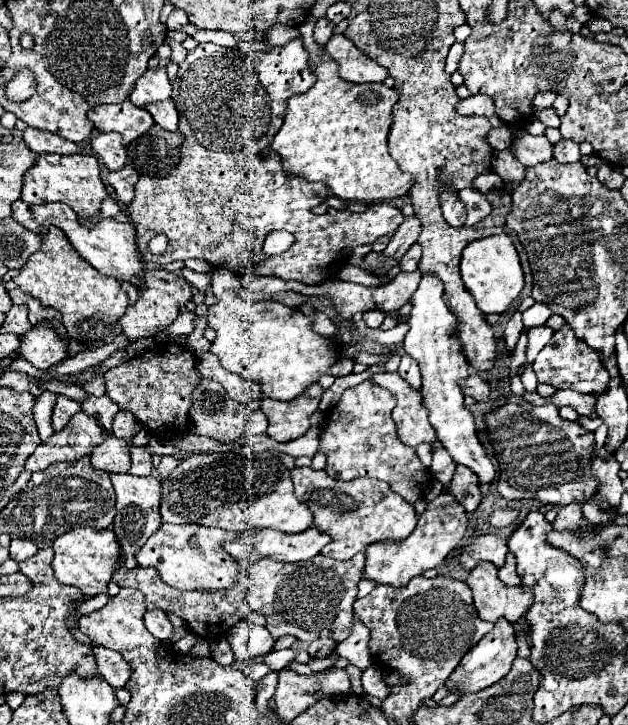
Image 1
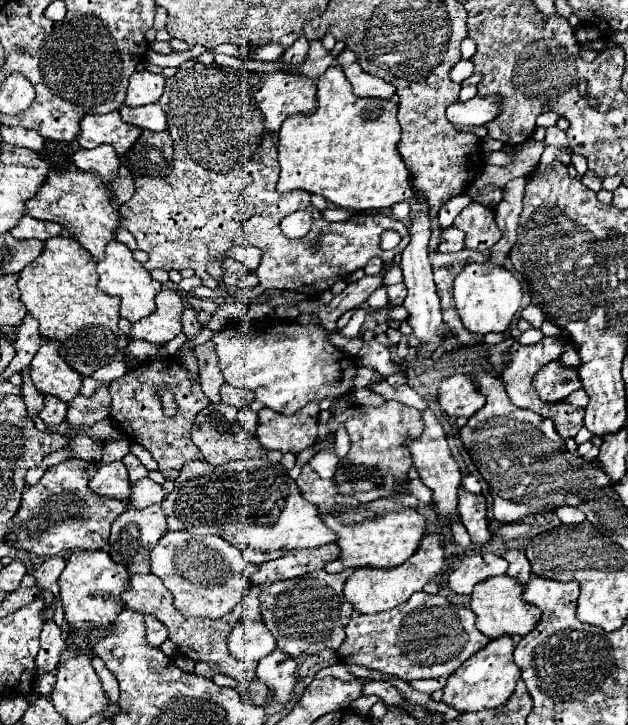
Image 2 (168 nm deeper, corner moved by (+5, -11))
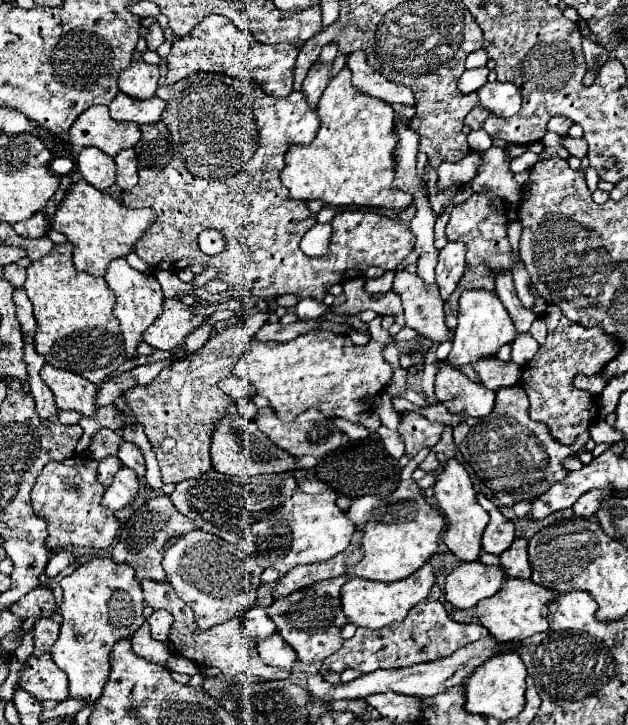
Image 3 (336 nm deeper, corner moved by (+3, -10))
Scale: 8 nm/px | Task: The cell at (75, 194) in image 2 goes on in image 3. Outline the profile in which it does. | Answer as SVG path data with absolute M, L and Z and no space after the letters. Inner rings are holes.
M84 179L72 183L66 197L58 203L54 215L50 217L52 229L64 233L74 245L72 257L76 271L86 271L92 275L104 275L108 263L116 257L124 257L154 221L156 213L152 209L128 209L112 195L92 187Z

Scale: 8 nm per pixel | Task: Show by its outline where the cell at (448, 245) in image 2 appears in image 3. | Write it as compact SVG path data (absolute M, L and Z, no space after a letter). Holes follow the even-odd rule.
M448 241L448 245L440 249L436 263L436 285L440 287L442 299L448 299L448 295L456 289L466 267L464 255L466 247L460 241Z

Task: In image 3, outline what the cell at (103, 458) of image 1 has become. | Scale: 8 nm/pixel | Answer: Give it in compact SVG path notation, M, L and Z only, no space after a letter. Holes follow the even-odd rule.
M122 467L114 475L110 487L104 491L102 503L104 503L104 507L108 507L112 511L118 511L124 505L132 503L136 493L138 493L138 477L136 477L136 473L132 469L128 469L128 467Z

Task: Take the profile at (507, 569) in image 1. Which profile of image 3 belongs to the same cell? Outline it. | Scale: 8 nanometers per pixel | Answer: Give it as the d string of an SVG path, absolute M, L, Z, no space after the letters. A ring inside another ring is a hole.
M510 547L500 555L500 563L504 565L508 577L530 577L530 563L528 563L528 553L524 547Z

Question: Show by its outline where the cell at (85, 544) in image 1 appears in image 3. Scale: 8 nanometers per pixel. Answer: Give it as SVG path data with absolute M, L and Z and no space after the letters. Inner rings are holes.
M106 557L80 563L74 573L62 577L60 587L64 593L60 605L62 629L58 641L52 645L52 659L68 677L68 697L92 705L108 681L112 645L130 637L144 621L142 587L132 567Z

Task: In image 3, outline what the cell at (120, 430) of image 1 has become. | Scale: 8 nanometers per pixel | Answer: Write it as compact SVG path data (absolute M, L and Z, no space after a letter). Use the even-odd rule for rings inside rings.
M108 455L106 459L100 461L100 467L98 467L98 481L100 481L104 487L108 487L110 481L112 481L112 477L114 477L114 473L116 473L120 467L122 467L122 463L120 463L118 455Z

